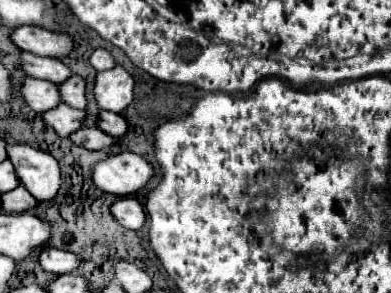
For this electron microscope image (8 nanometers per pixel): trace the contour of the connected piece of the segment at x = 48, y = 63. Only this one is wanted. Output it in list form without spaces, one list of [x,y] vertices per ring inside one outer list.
[[[21,52],[21,62],[29,76],[43,78],[53,84],[61,84],[63,80],[73,76],[71,68],[55,58],[43,58],[43,56],[35,56],[31,52]]]

